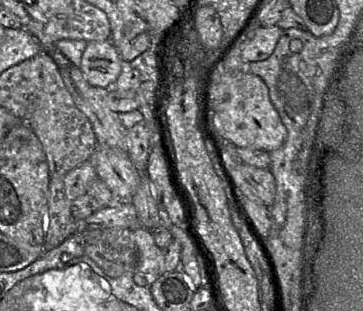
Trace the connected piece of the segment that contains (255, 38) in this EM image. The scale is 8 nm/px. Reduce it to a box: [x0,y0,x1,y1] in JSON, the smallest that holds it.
[242,25,282,63]

